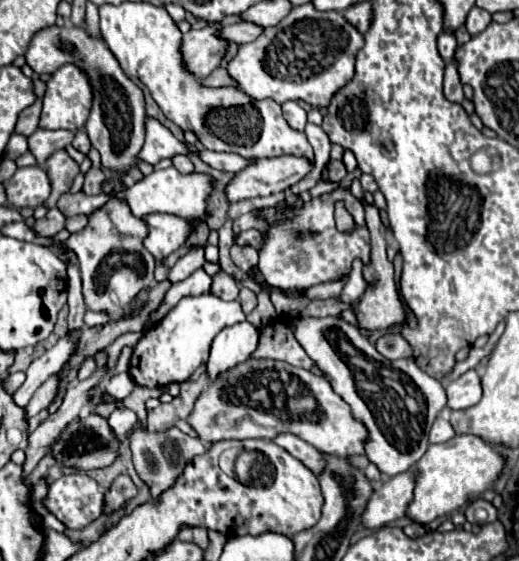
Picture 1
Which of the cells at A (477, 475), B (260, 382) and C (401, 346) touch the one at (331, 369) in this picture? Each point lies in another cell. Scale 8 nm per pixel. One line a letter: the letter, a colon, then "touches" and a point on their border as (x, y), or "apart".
A: touches (422, 456)
B: touches (349, 409)
C: touches (389, 358)

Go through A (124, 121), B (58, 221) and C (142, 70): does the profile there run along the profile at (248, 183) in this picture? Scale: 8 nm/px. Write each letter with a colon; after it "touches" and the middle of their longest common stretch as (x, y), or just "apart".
A: apart
B: apart
C: touches (284, 154)

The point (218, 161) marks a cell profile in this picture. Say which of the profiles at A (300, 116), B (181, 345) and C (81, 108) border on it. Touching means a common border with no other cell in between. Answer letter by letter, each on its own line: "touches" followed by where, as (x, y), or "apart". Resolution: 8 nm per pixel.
A: apart
B: apart
C: apart

